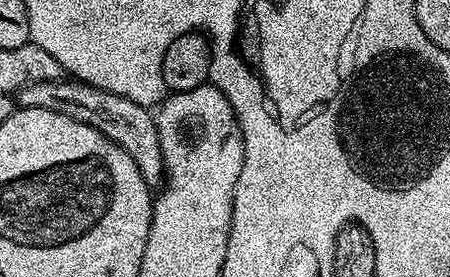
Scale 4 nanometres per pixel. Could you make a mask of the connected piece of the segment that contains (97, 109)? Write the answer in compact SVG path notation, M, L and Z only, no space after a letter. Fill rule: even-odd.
M64 79L62 81L33 81L18 90L17 101L28 109L48 109L61 115L69 115L105 135L114 145L121 147L137 163L145 183L155 187L164 176L163 156L159 132L155 126L152 110L146 105L133 103L121 95L113 95L104 89L87 85L83 81Z

